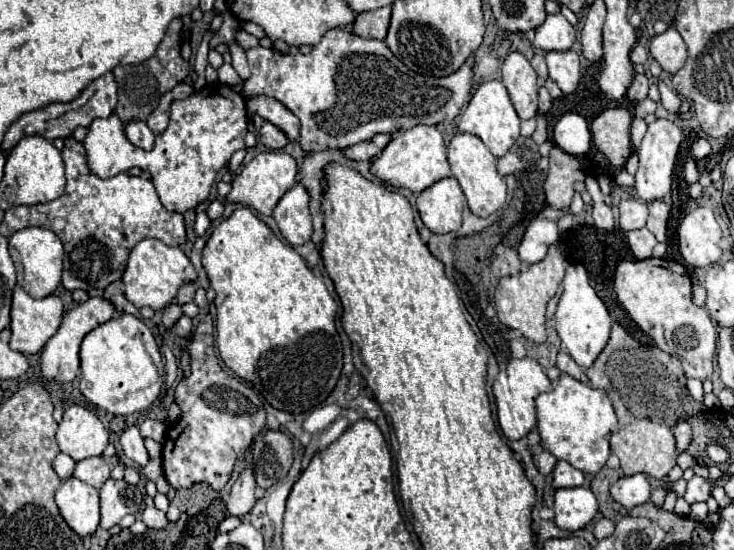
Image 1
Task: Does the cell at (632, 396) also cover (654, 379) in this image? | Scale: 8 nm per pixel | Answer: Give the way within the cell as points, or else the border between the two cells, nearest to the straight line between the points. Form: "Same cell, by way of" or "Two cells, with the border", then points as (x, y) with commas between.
Same cell, by way of (645, 390)

